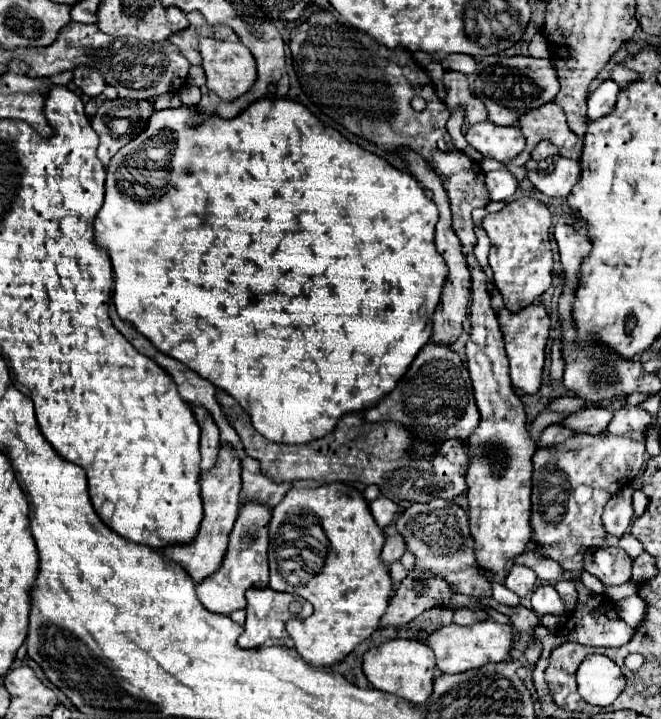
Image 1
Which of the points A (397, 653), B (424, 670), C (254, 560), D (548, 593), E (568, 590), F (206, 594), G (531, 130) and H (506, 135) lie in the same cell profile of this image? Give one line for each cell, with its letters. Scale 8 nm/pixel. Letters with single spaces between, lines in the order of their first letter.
A B
C F
D
E
G
H

